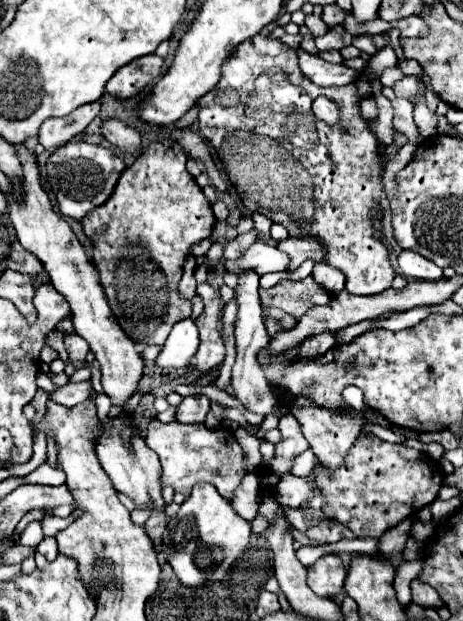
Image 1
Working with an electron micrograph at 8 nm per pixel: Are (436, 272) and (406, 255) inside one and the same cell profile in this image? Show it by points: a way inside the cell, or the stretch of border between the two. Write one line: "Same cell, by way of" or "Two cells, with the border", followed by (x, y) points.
Same cell, by way of (419, 270)

